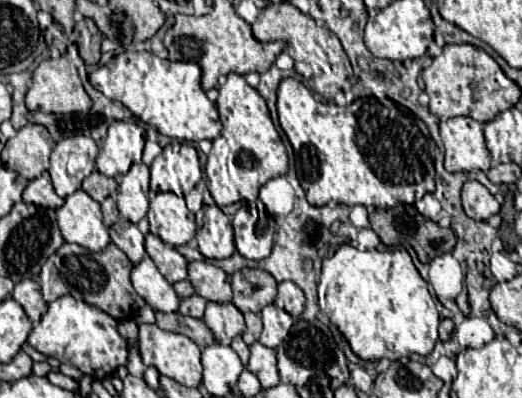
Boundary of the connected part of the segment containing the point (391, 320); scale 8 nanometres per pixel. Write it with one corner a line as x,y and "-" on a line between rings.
349,243
341,245
333,257
322,261
319,307
349,341
353,353
365,361
429,355
439,339
435,301
405,249
359,251

